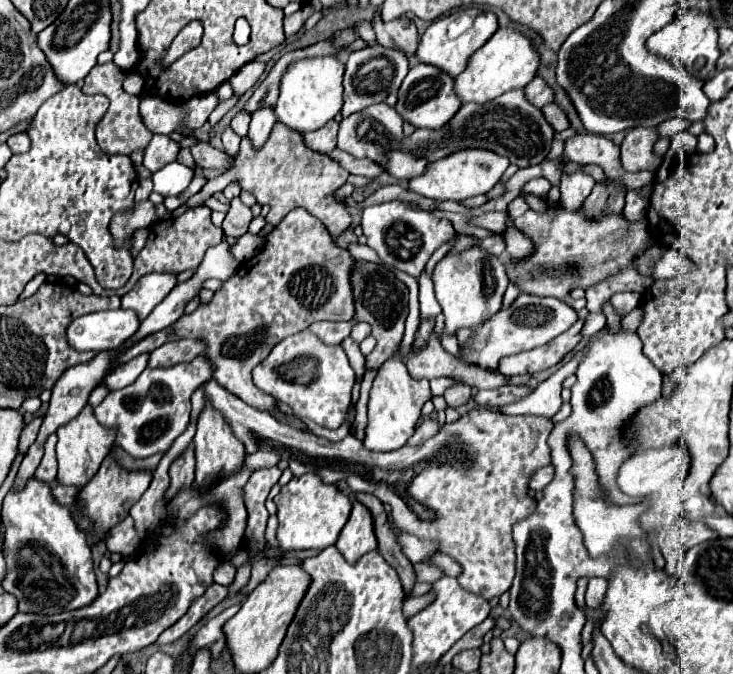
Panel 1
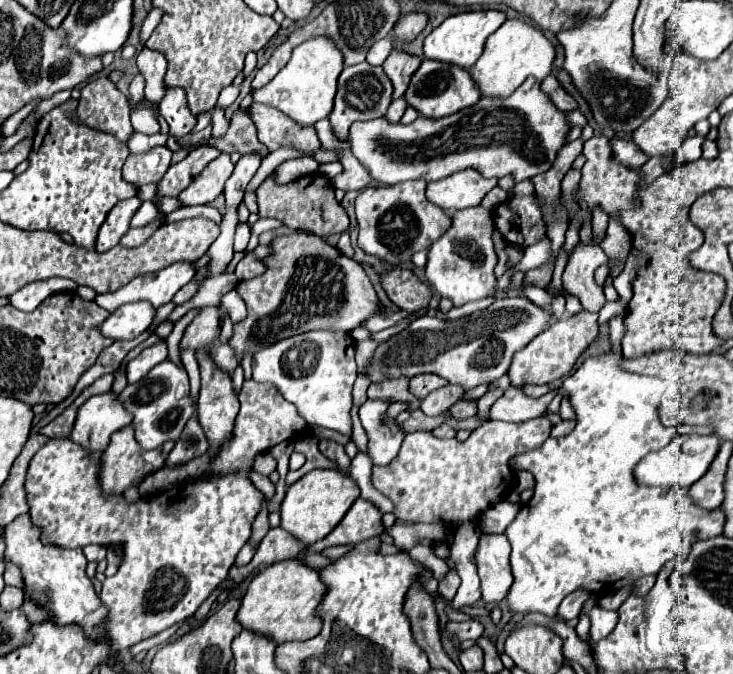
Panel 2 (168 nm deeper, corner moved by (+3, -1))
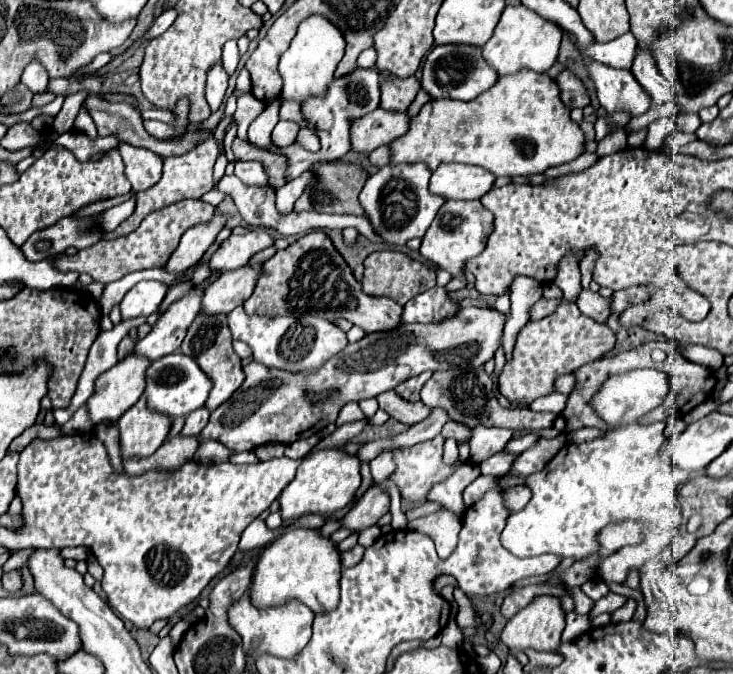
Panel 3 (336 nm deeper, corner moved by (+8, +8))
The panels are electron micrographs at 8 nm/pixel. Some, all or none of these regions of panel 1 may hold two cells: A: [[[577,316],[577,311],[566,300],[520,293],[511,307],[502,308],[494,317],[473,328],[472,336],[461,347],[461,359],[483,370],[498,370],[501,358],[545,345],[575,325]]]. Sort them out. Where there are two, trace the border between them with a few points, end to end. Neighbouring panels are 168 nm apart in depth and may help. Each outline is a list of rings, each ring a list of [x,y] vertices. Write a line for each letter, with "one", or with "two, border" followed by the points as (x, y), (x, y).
A: one

